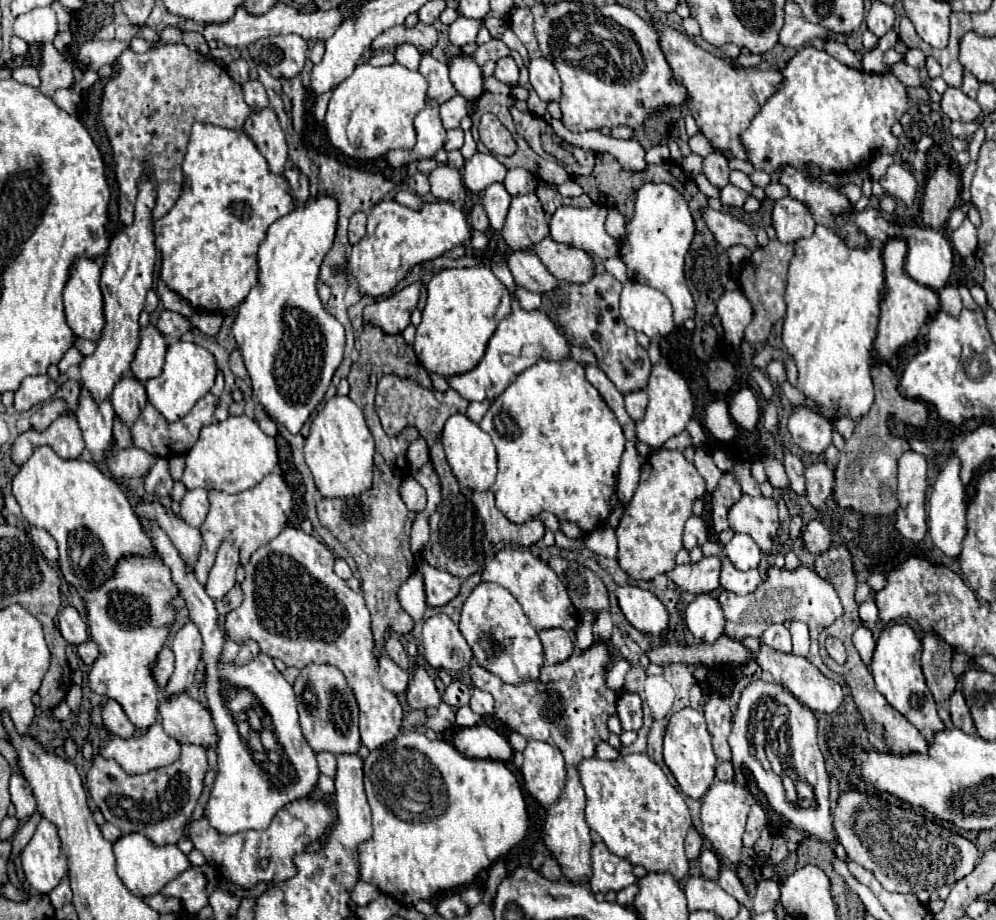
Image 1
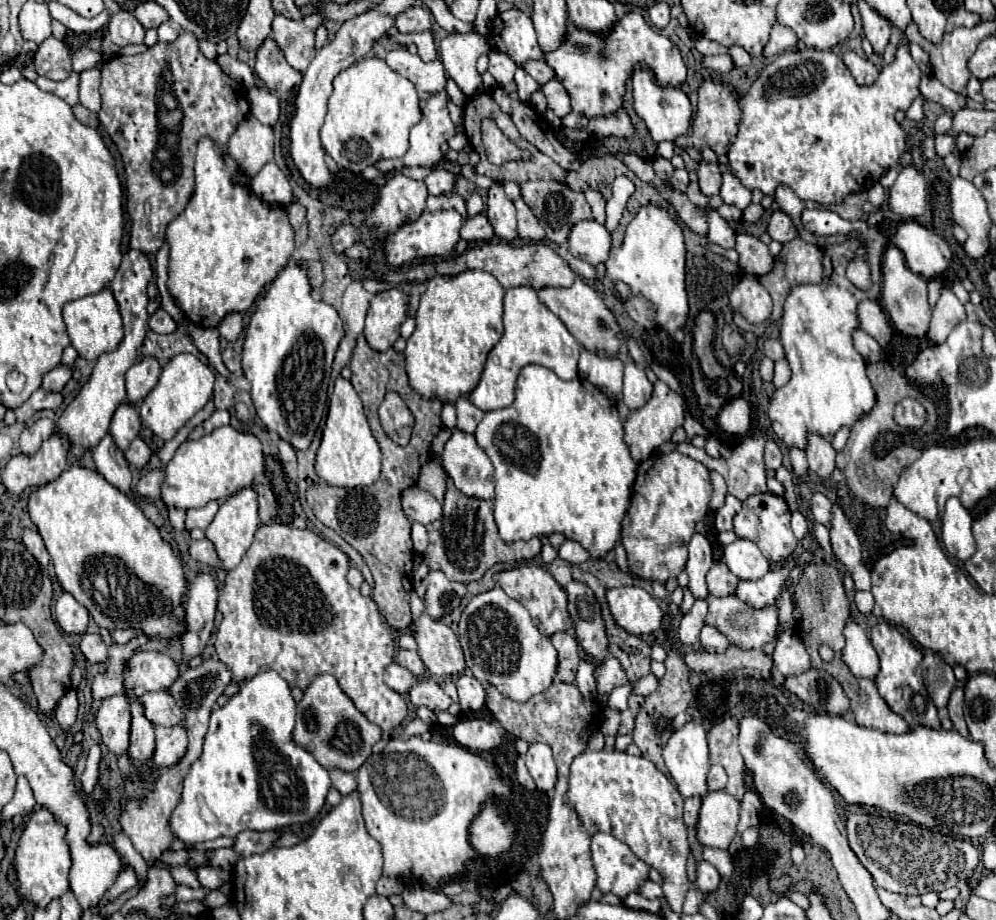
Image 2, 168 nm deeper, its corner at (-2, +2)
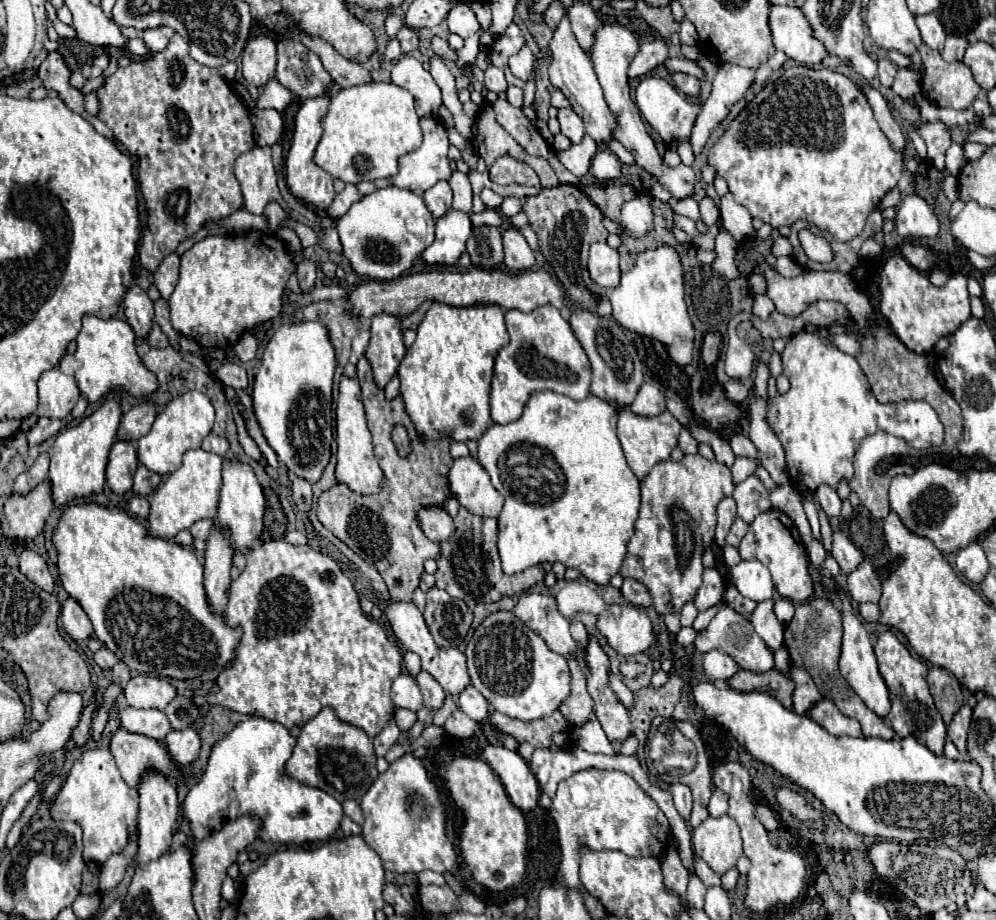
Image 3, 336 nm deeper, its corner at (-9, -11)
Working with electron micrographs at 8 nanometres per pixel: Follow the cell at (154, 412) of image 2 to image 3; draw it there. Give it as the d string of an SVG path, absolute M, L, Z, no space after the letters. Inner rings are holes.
M186 392L182 396L176 396L168 402L168 406L162 410L162 414L156 416L152 430L138 440L138 462L146 466L150 472L156 472L160 476L166 476L180 468L182 456L190 448L200 448L204 436L210 434L214 424L214 406L202 392Z

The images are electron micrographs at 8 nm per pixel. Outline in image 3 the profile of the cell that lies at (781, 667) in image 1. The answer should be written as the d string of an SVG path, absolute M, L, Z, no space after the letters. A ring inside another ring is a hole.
M820 700L812 706L810 718L816 720L832 736L862 736L860 724L854 718L840 714L840 710L830 700Z

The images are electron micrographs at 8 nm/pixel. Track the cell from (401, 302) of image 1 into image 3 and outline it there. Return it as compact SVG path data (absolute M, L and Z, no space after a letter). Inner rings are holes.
M376 314L370 320L370 344L366 358L372 366L378 388L384 388L396 374L398 362L406 354L400 320L390 314Z

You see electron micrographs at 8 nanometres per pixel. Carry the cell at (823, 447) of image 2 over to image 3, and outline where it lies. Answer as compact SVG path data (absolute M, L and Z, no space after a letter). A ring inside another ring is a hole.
M820 486L816 490L816 498L818 498L818 504L826 512L828 518L838 518L840 516L842 500L838 498L838 494L830 486Z

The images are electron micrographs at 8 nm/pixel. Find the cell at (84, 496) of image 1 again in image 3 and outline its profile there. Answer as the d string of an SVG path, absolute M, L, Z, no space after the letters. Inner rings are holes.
M92 502L70 504L54 530L52 542L58 550L58 570L64 590L84 608L96 638L130 670L160 678L192 680L200 678L206 670L214 670L214 666L226 668L234 662L242 628L228 626L224 614L212 612L204 592L204 568L190 548L172 540L150 538L146 536L146 526L128 512Z

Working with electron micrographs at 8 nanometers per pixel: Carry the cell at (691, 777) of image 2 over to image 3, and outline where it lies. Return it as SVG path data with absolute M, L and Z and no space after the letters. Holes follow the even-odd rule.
M672 784L670 786L670 794L674 796L674 806L678 810L678 814L688 820L690 812L692 812L692 794L690 794L690 788L684 786L684 784Z

